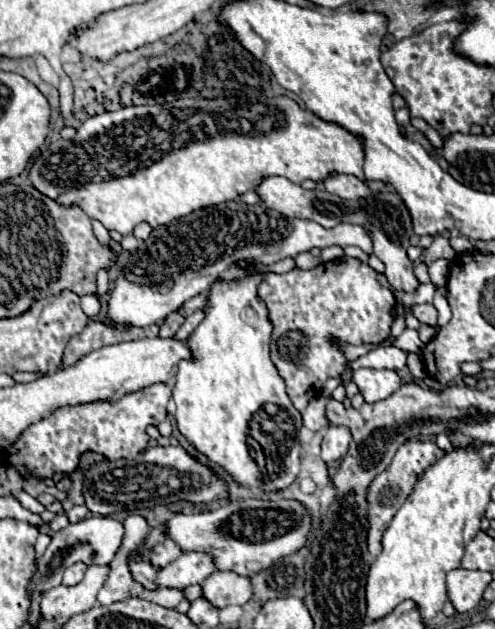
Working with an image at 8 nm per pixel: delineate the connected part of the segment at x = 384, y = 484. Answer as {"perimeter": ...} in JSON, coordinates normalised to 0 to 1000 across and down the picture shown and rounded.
{"perimeter":[[[826,700],[818,703],[794,725],[790,738],[782,741],[782,747],[774,747],[774,754],[762,754],[741,779],[741,865],[745,865],[745,881],[762,884],[770,878],[770,852],[782,843],[786,830],[794,827],[794,820],[802,817],[806,804],[822,795],[822,789],[830,785],[838,766],[846,763],[851,750],[871,741],[871,734],[879,734],[883,728],[895,725],[895,715],[887,715],[879,706],[867,703],[846,703],[846,700]]]}

